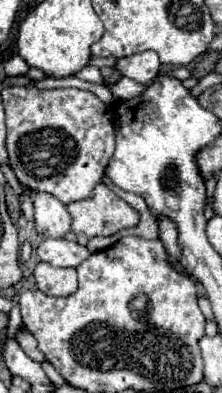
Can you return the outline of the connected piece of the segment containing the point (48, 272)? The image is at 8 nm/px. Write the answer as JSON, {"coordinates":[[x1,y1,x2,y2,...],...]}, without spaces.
{"coordinates":[[46,262,36,266,33,276,36,287,48,296,70,296,78,288,74,268,54,268]]}

